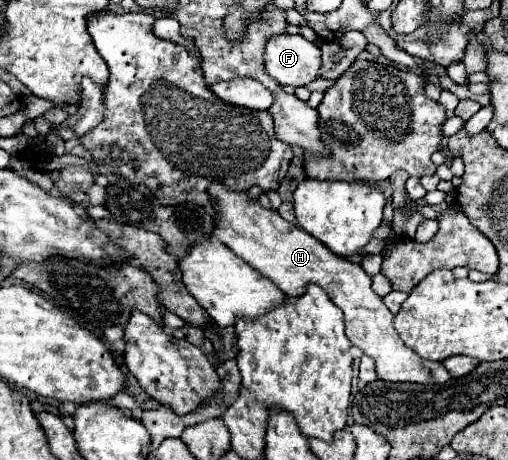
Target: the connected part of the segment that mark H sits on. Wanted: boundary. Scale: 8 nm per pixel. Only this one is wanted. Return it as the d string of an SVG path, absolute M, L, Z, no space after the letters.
M214 183L208 189L208 193L218 201L214 237L218 241L222 241L226 247L230 247L248 265L252 265L254 269L258 269L264 277L272 279L284 291L286 297L300 297L310 283L320 285L326 291L326 295L334 301L334 305L342 309L344 319L346 319L346 337L350 339L350 343L356 345L356 347L360 347L368 357L372 357L376 361L378 379L390 381L390 383L424 383L424 385L426 383L446 383L448 381L448 371L446 371L446 367L442 363L420 359L410 347L404 345L404 341L400 339L400 335L396 333L396 329L392 325L394 315L382 303L382 299L372 291L370 277L364 273L364 269L358 263L352 263L350 259L344 259L344 257L336 257L336 253L332 253L324 243L316 241L304 229L300 229L300 227L284 221L276 211L262 209L258 201L256 203L250 203L250 199L248 199L246 193L234 193L234 191L226 189L220 183Z

